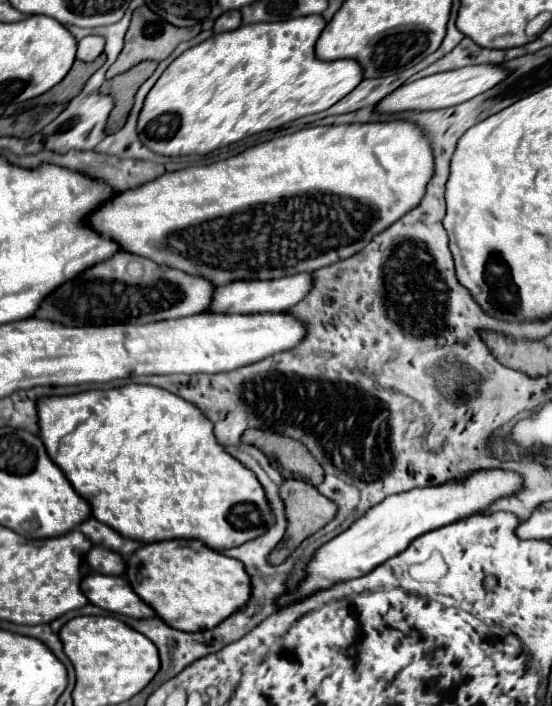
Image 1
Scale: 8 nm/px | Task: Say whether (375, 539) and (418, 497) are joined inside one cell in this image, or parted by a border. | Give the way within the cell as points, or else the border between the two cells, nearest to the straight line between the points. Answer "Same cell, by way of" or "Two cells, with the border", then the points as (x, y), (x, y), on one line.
Same cell, by way of (398, 515)

